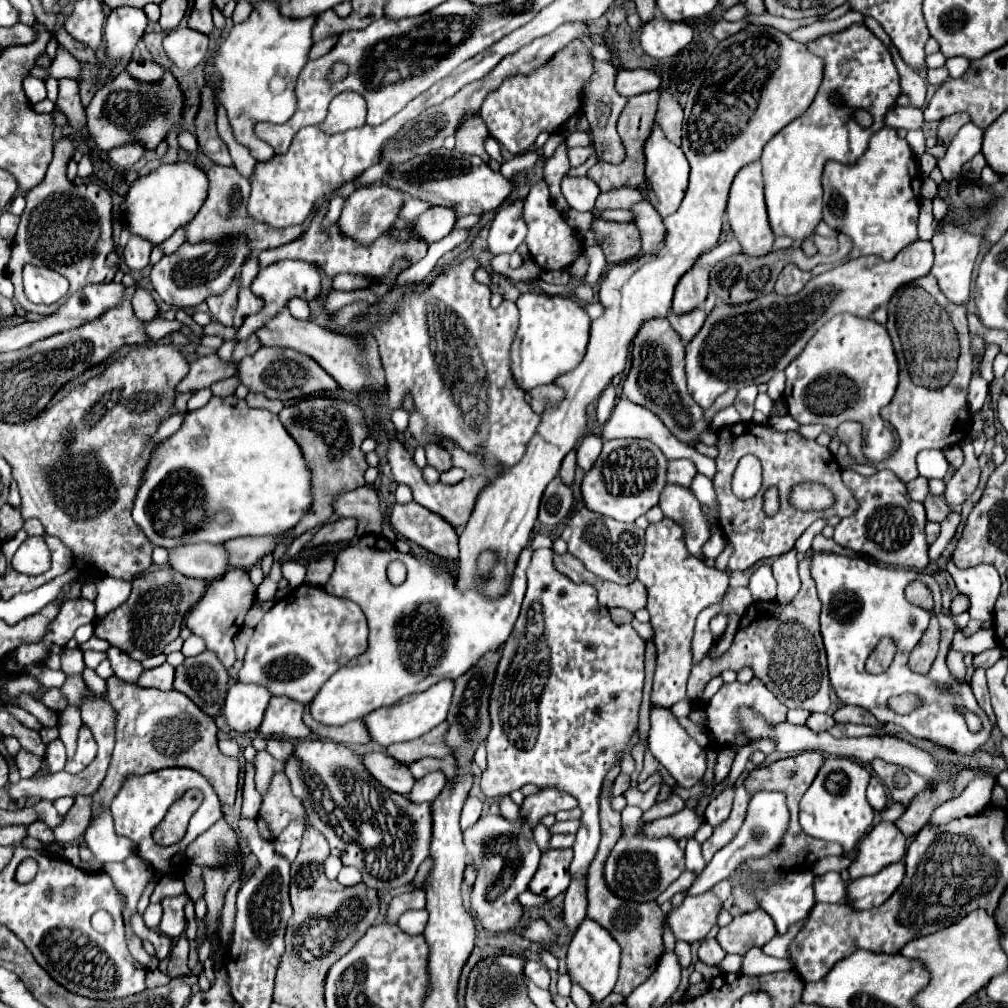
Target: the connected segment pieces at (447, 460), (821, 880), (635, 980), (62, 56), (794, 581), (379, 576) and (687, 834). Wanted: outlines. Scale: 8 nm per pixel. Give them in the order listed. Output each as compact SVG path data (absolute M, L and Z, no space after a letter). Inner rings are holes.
M429 446L425 448L427 452L427 464L433 466L437 472L447 472L449 468L453 468L453 462L451 462L451 452L447 452L445 448L437 448L437 446Z
M827 872L823 876L815 876L813 890L815 890L815 902L839 904L839 902L845 902L847 882L843 882L837 872Z
M613 768L613 772L609 772L607 780L605 780L605 788L601 792L601 844L599 844L599 852L593 860L593 866L589 868L589 878L587 878L587 918L595 920L597 924L601 924L621 946L621 966L619 966L619 980L615 984L615 992L621 992L623 996L629 996L639 984L643 984L653 972L655 966L663 954L663 932L661 932L661 920L663 920L663 912L657 906L657 902L633 902L633 900L623 900L619 896L615 896L613 892L609 892L607 884L605 884L605 876L603 876L603 864L609 856L609 852L613 850L613 846L617 844L619 836L621 836L621 814L615 812L611 808L611 784L613 778L619 774L619 768Z
M63 46L57 48L57 54L55 54L51 66L57 66L59 76L69 76L69 78L75 78L75 80L79 78L79 72L81 72L81 64Z
M793 548L793 550L785 552L783 556L775 558L771 568L773 568L773 576L777 580L777 600L781 600L781 602L791 600L801 586L799 576L797 576L797 550Z
M365 534L357 538L355 544L343 548L337 554L335 570L323 590L359 604L369 622L369 648L361 656L349 660L349 664L339 668L321 686L321 690L309 704L311 716L325 726L341 726L351 720L359 720L381 706L391 706L407 694L423 692L443 678L457 678L461 676L461 672L467 672L469 664L475 664L479 656L493 648L499 648L509 638L509 632L513 630L513 624L519 616L521 600L525 596L525 572L529 568L531 556L533 548L527 546L517 560L517 568L511 576L511 586L501 600L485 600L485 596L479 596L479 592L473 590L461 594L455 586L455 578L447 570L435 570L427 560L415 558L411 554L401 554L397 548L389 546L389 540L379 538L377 534ZM391 560L401 560L407 566L407 580L401 586L393 586L387 580L387 564Z
M691 796L687 800L687 808L673 814L673 816L667 816L667 818L659 818L659 820L653 820L649 824L643 826L643 834L649 836L649 838L663 838L663 836L673 836L675 840L681 840L681 838L691 838L695 834L695 830L703 824L703 818L699 818L693 810L697 806L699 798L697 796Z

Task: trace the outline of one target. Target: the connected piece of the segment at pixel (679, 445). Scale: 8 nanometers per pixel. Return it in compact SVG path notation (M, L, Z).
M621 396L613 408L613 414L611 418L605 422L603 426L603 440L613 440L613 438L645 438L649 442L653 442L655 446L661 448L661 452L671 460L671 458L689 458L693 461L698 469L698 472L707 476L709 479L713 479L716 472L716 464L714 459L704 456L693 450L693 448L687 448L685 442L677 440L669 428L665 428L665 424L659 420L659 416L655 416L653 412L649 412L647 408L641 408L639 404L633 404L631 400L627 400L625 396Z

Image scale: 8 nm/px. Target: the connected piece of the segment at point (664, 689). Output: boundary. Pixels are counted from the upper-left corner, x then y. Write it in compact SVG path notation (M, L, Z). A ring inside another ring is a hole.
M663 518L661 522L649 524L647 528L645 554L639 562L637 578L649 590L647 610L651 614L651 626L655 632L653 642L657 646L657 672L651 702L671 708L675 702L685 698L687 678L691 672L689 644L693 638L695 618L707 606L721 602L729 588L729 576L727 572L709 568L701 560L691 556L685 548L681 528L677 528L677 524L673 524L671 520Z

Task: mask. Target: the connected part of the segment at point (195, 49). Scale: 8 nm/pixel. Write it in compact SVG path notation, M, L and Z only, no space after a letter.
M175 28L163 38L163 50L183 70L195 68L205 58L207 44L209 38L191 28Z

